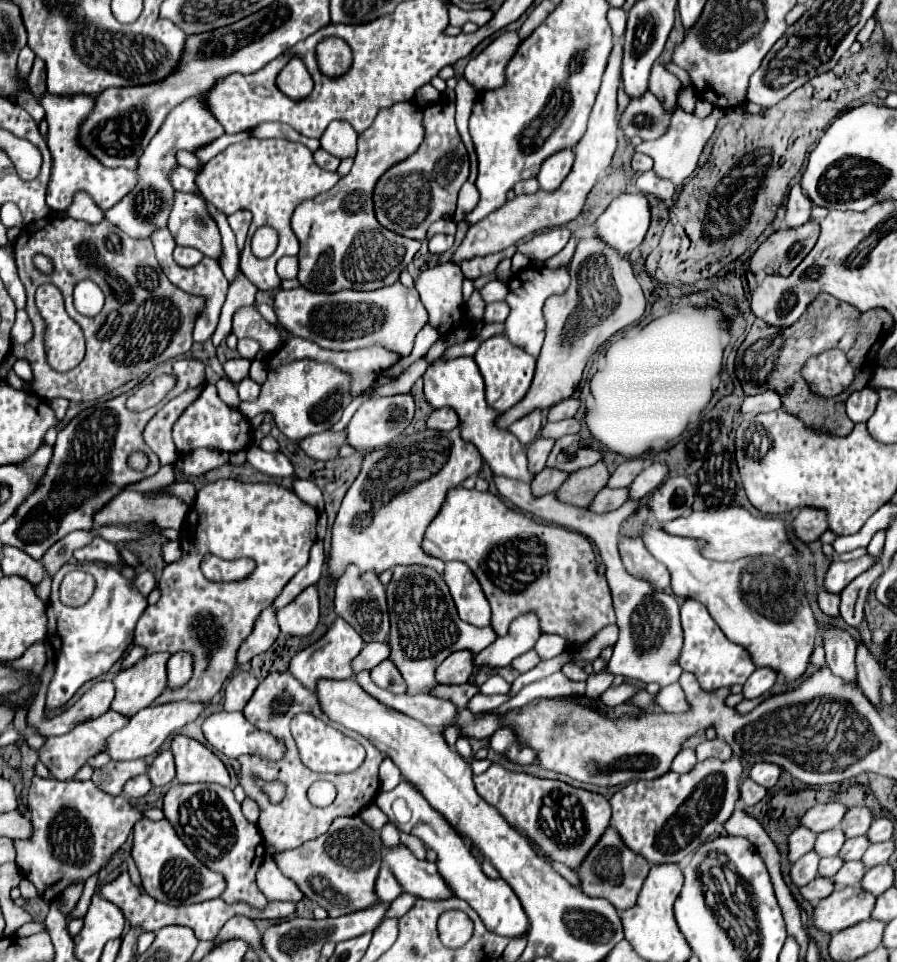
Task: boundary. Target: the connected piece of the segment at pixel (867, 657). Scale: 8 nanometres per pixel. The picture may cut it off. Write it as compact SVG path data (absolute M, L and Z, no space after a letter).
M865 642L857 644L857 654L855 654L855 666L857 666L857 682L863 694L879 708L881 698L879 698L879 686L881 686L881 670L877 660L873 658L871 650L867 648Z

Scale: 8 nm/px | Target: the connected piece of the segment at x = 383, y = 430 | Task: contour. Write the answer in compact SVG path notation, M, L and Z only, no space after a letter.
M395 394L395 396L389 396L389 398L367 400L355 412L351 422L347 424L347 442L353 448L359 448L359 450L387 446L389 442L393 442L411 424L413 412L415 412L415 402L413 402L411 394Z

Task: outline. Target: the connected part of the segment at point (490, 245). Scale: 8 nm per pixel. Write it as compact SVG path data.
M617 40L613 44L603 80L601 80L601 88L589 118L589 126L587 132L583 136L583 140L579 140L579 144L575 146L575 164L569 172L569 176L565 178L565 182L561 184L561 188L557 188L555 192L543 192L539 190L537 196L517 196L509 202L503 204L503 208L495 210L491 216L485 216L481 222L473 224L463 240L463 244L457 248L453 262L461 262L465 258L473 258L473 256L487 256L487 254L495 254L507 246L513 246L517 240L531 236L533 232L541 232L547 228L555 228L555 226L563 226L569 220L577 218L579 212L583 210L583 204L591 192L591 188L595 186L597 178L601 176L601 172L605 172L605 168L609 168L609 162L615 154L617 148L617 92L619 92L619 82L621 82L621 60L623 60L623 44L621 40Z

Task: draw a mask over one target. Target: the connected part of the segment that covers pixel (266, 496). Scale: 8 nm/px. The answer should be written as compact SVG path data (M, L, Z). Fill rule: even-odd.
M217 480L213 484L203 486L197 492L195 504L187 514L185 530L191 538L181 538L183 558L175 564L165 566L159 590L161 598L155 606L147 606L143 616L137 622L135 628L135 644L145 646L149 640L179 640L179 650L189 650L195 656L195 670L191 680L181 688L167 688L153 704L167 704L175 700L193 700L193 702L207 702L213 698L221 688L227 676L235 668L235 654L239 644L245 640L245 636L251 632L255 618L271 606L271 602L279 596L283 586L307 564L309 550L313 542L317 540L315 534L317 526L317 510L307 506L297 498L297 494L291 488L277 486L277 484L243 484L237 480ZM205 554L215 554L219 558L235 560L235 558L253 558L257 562L257 568L251 578L241 582L209 582L201 570L199 562ZM215 650L223 650L223 668L219 670L215 662Z

